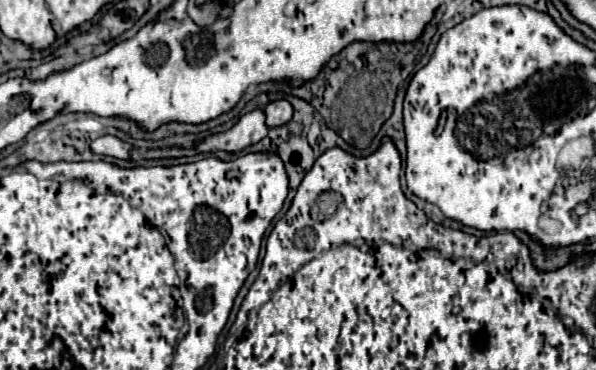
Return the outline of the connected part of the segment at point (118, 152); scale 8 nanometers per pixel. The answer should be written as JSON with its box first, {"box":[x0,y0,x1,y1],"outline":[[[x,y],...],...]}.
{"box":[90,134,132,158],"outline":[[[106,134],[106,136],[100,136],[100,138],[96,138],[92,144],[90,144],[90,148],[92,148],[92,152],[96,152],[96,154],[104,154],[104,156],[112,156],[112,158],[128,158],[128,150],[132,152],[132,144],[128,144],[128,142],[122,142],[120,138],[116,138],[116,136],[110,136],[110,134]]]}

